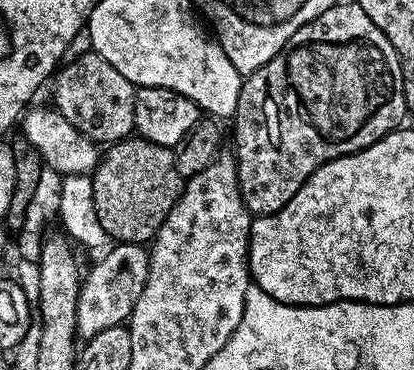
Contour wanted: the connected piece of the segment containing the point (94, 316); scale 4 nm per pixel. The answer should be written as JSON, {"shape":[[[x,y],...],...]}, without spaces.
{"shape":[[[116,243],[109,249],[107,255],[100,257],[91,272],[87,272],[76,304],[76,330],[80,341],[90,340],[101,330],[109,329],[113,325],[122,325],[128,321],[134,310],[135,302],[139,300],[149,273],[149,253],[144,245],[132,243]]]}

